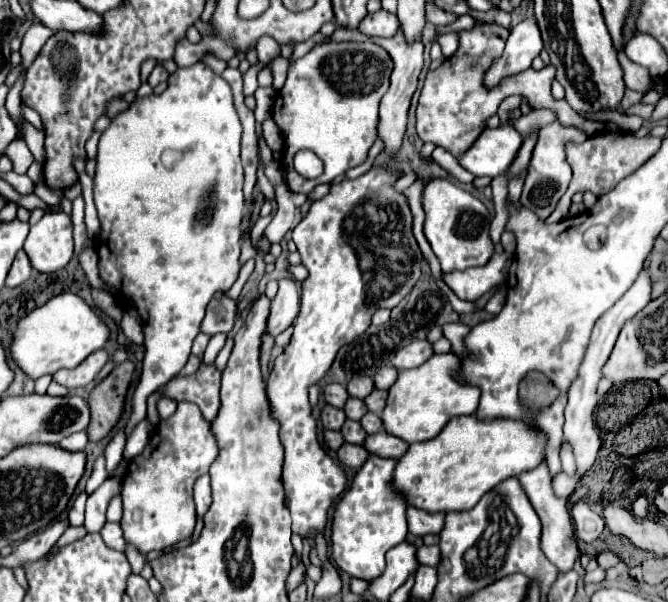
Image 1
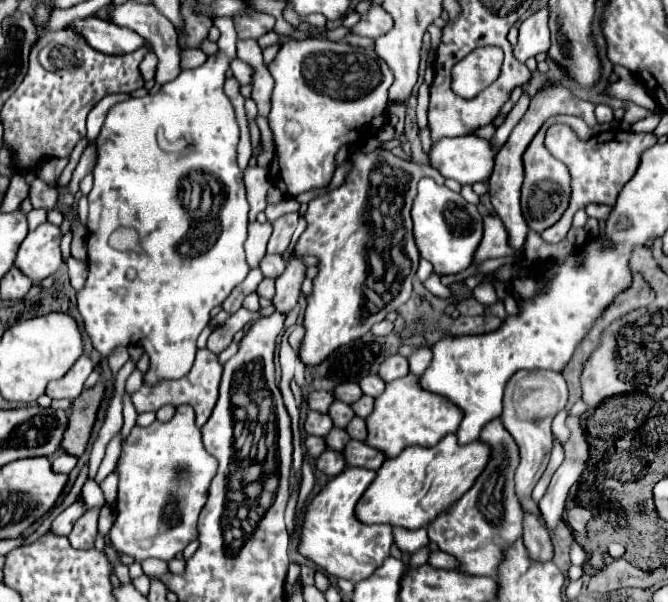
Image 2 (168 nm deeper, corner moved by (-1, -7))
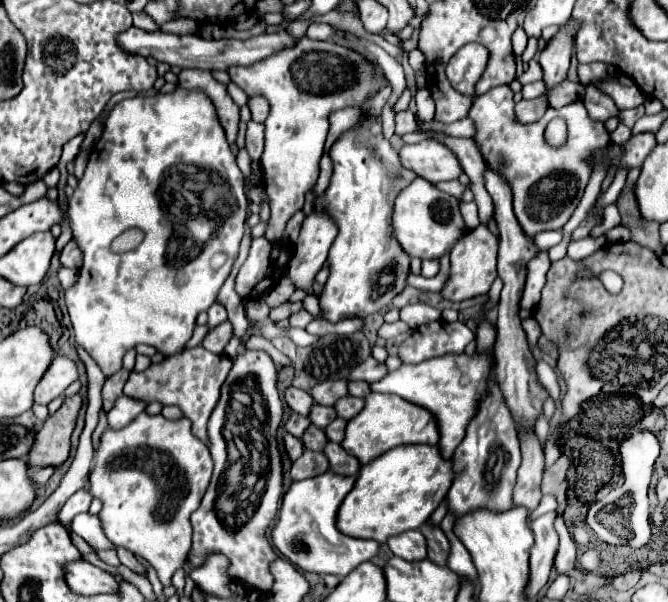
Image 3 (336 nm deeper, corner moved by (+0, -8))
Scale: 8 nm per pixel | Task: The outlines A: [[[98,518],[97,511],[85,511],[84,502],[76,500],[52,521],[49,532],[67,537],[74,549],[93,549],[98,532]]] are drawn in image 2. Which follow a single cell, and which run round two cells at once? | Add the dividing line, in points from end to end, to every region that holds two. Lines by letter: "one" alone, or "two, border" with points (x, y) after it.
A: two, border (85, 511), (73, 523), (73, 527), (67, 536)

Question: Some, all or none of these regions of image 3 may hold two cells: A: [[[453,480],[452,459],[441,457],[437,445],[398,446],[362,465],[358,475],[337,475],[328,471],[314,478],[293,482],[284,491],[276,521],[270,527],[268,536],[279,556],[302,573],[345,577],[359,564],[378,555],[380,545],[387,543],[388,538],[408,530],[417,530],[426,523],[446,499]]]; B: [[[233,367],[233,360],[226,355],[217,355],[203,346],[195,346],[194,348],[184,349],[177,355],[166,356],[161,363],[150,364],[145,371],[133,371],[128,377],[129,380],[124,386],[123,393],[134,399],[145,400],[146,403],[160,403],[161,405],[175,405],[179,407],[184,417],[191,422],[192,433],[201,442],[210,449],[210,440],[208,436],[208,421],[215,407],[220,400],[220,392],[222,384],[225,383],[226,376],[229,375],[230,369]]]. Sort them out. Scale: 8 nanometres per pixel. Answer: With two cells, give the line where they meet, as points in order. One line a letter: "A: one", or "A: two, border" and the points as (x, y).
A: two, border (356, 475), (351, 489), (338, 507), (335, 526), (343, 533), (372, 539), (380, 544)
B: one

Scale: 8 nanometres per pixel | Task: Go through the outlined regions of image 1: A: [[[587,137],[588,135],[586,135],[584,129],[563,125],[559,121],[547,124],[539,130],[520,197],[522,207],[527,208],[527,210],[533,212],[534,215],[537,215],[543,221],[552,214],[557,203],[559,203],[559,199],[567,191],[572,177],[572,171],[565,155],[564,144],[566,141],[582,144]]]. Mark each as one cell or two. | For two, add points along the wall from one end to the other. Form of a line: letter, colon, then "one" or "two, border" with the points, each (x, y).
A: one

